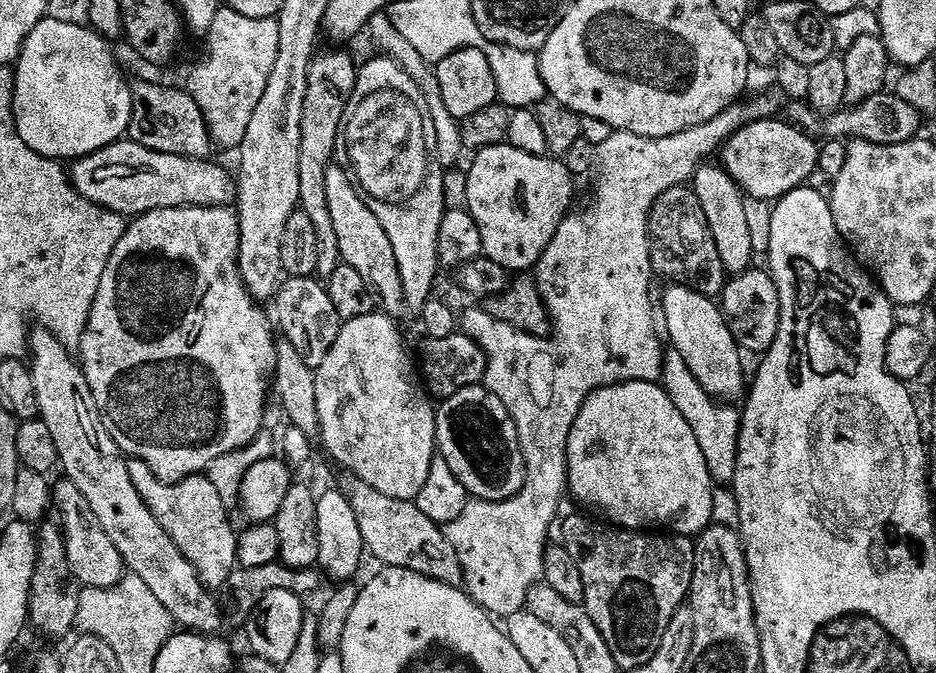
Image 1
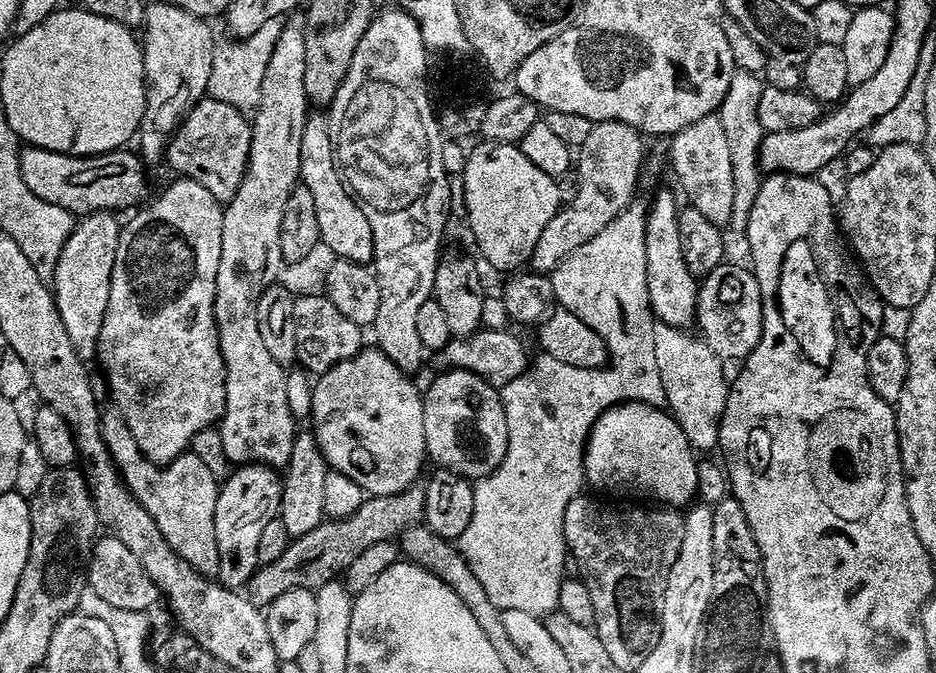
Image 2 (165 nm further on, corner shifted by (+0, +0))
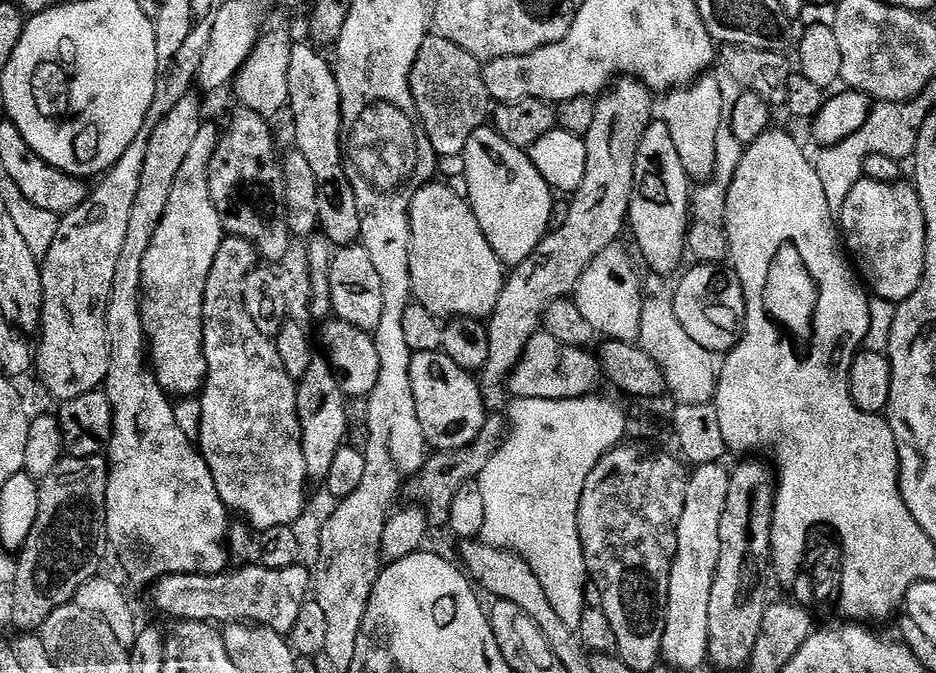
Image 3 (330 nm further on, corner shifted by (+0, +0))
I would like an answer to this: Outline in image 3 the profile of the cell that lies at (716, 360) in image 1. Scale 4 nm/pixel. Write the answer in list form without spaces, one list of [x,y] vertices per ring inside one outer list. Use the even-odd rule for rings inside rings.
[[[656,118],[642,134],[642,142],[638,142],[638,154],[634,158],[634,186],[630,194],[627,227],[632,228],[632,236],[636,239],[636,248],[640,256],[660,276],[668,276],[683,260],[686,260],[686,241],[690,227],[690,178],[686,170],[682,170],[682,158],[678,158],[678,150],[674,146],[674,138],[670,138],[670,126]]]

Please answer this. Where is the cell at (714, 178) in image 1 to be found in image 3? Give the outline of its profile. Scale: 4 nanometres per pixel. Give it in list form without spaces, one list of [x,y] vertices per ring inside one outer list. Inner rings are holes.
[[[705,74],[698,80],[683,88],[673,88],[671,92],[659,101],[658,116],[666,126],[670,126],[670,138],[674,138],[674,146],[678,150],[678,158],[682,158],[682,170],[693,181],[703,182],[712,179],[714,174],[714,162],[716,161],[716,143],[718,142],[718,130],[726,120],[726,109],[722,102],[722,90],[715,75]]]

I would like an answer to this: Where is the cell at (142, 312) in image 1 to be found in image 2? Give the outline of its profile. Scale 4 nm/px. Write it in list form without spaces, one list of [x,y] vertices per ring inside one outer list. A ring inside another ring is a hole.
[[[183,178],[177,181],[177,184],[170,185],[156,201],[153,199],[147,206],[141,207],[135,213],[137,216],[129,224],[123,225],[118,242],[118,258],[114,258],[114,278],[110,282],[109,306],[102,326],[98,353],[98,364],[104,367],[104,372],[108,375],[108,388],[112,391],[113,402],[116,403],[113,404],[115,411],[122,414],[130,434],[134,434],[134,442],[142,450],[145,458],[157,466],[170,465],[179,456],[185,455],[191,449],[195,436],[219,425],[226,410],[226,378],[228,375],[226,374],[226,362],[222,356],[220,331],[216,325],[216,283],[218,282],[218,266],[222,262],[224,208],[216,201],[214,194],[206,190],[206,186]]]

